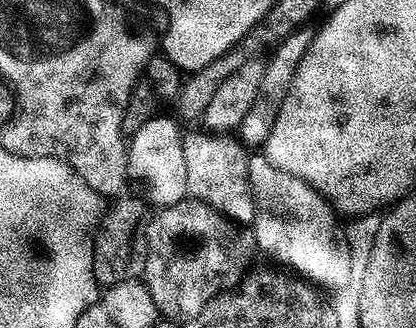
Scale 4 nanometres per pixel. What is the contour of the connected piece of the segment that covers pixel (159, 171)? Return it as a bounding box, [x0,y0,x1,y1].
[126,115,188,208]

